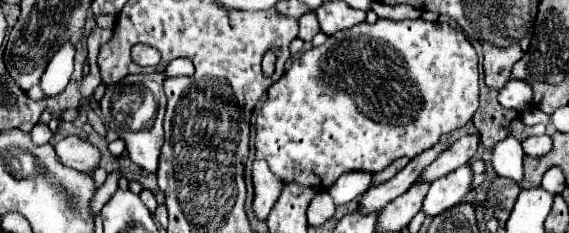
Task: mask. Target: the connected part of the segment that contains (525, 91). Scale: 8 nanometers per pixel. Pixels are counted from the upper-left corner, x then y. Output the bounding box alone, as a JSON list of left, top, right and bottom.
[499,80,533,110]

